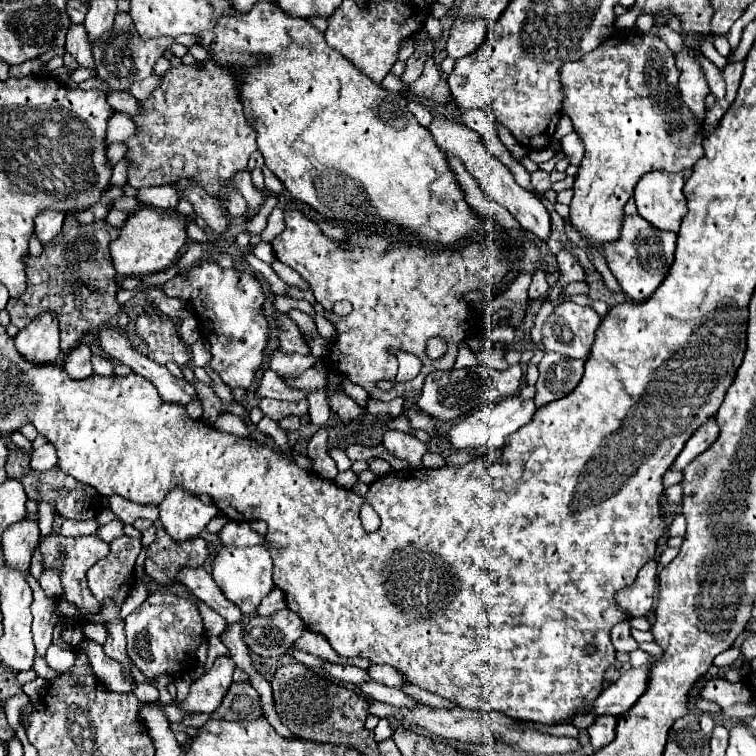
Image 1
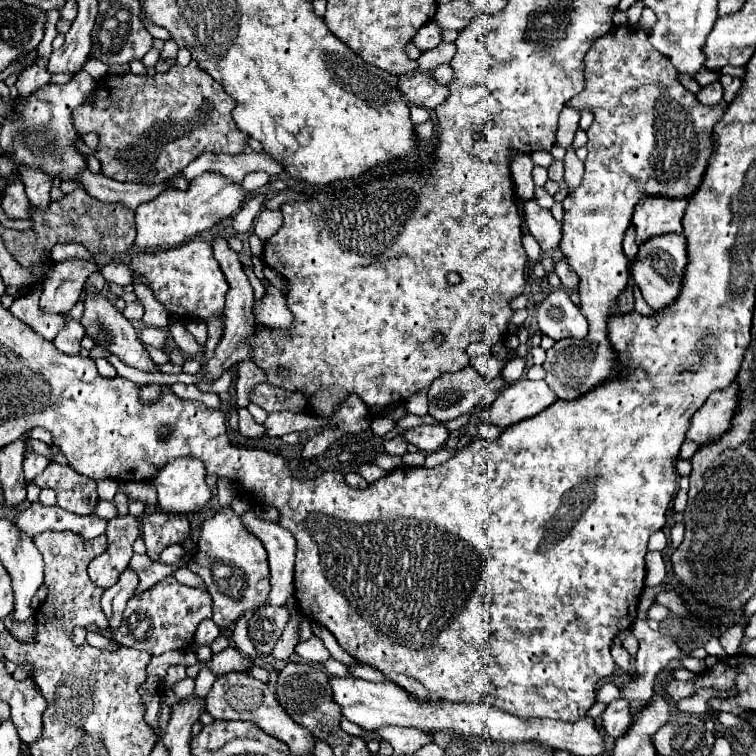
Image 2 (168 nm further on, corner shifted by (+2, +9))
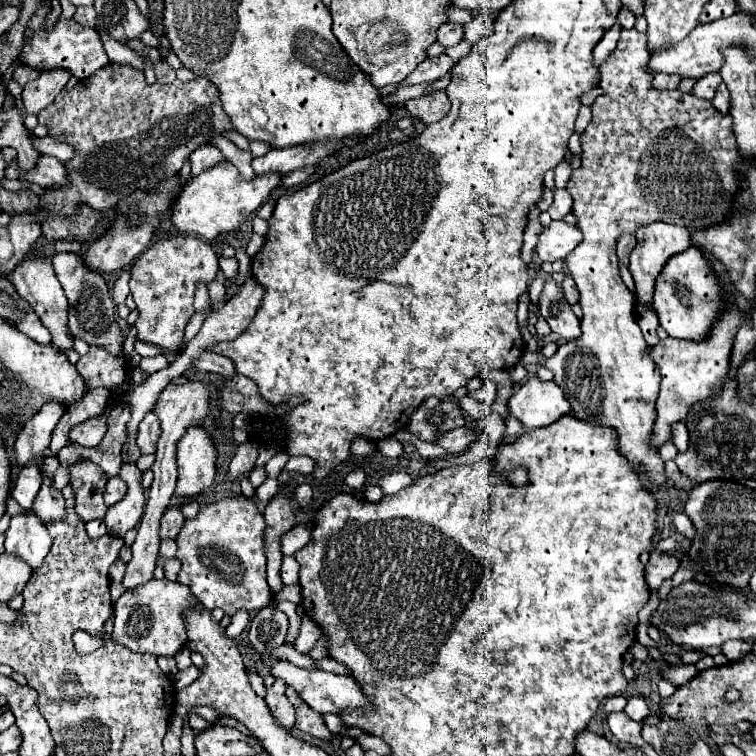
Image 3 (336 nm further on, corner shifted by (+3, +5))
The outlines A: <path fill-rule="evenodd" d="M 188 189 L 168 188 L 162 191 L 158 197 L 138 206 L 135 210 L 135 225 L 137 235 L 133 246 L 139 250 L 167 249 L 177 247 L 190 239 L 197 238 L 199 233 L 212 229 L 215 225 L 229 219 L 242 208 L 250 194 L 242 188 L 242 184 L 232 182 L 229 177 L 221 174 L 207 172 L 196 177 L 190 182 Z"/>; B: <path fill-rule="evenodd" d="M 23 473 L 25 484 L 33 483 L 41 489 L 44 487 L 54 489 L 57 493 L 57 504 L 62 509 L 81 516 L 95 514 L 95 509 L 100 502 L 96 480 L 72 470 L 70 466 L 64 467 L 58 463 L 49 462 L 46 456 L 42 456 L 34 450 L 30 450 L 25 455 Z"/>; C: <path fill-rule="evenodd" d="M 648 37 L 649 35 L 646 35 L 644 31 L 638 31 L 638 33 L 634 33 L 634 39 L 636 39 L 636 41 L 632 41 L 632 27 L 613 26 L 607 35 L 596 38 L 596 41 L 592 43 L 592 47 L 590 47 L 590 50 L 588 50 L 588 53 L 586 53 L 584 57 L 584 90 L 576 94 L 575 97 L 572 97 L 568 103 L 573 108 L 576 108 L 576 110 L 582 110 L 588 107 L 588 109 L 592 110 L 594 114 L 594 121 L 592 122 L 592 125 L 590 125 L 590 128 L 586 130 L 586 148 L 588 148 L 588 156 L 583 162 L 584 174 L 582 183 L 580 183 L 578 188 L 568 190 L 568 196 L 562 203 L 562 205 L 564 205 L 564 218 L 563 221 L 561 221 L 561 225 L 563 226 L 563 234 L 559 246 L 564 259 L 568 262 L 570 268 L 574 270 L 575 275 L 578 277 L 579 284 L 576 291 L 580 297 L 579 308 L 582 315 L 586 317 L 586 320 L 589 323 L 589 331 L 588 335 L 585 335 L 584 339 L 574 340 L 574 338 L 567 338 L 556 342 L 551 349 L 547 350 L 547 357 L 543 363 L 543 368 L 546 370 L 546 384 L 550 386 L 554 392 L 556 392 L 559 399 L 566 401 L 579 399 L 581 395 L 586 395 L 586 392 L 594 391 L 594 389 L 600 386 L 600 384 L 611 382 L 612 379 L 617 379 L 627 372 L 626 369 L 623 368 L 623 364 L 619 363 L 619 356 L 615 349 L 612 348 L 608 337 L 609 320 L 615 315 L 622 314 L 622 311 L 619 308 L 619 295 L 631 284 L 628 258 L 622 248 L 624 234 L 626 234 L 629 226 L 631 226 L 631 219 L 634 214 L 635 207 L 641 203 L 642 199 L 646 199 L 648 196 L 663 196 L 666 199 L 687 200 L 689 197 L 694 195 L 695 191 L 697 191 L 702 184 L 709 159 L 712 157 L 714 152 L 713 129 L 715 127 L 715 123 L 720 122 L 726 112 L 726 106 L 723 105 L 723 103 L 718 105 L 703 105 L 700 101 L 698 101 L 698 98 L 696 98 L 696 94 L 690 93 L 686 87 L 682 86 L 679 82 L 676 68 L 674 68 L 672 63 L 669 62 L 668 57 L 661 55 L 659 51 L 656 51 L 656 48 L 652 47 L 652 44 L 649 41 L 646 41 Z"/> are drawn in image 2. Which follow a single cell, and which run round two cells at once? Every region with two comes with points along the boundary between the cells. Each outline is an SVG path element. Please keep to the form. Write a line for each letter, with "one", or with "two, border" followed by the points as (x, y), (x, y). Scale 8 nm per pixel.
A: one
B: two, border (49, 462), (46, 468), (32, 480), (33, 482)
C: one

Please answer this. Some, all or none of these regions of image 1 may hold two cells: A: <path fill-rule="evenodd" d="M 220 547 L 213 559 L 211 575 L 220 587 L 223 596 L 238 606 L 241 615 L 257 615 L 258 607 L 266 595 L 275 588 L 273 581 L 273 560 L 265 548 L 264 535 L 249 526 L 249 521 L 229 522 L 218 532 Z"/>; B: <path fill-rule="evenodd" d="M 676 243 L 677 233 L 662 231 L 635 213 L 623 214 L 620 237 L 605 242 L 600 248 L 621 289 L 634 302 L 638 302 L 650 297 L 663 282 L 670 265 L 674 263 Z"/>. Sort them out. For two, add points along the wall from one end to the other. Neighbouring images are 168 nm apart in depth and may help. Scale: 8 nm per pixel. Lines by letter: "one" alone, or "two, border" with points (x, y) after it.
A: two, border (221, 546), (241, 547), (257, 544), (264, 546)
B: one

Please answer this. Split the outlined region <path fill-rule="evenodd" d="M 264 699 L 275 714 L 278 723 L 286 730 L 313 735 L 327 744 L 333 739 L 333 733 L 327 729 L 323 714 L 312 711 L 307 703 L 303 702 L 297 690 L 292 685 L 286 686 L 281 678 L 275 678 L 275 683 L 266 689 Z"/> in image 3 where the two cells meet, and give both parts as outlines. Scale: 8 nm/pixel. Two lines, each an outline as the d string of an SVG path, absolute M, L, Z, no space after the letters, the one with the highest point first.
M275 678L275 683L269 689L266 689L264 699L271 708L271 712L275 714L278 723L286 730L293 731L296 711L295 707L288 701L285 695L286 684L281 678Z
M292 685L286 686L285 695L288 701L295 707L296 718L294 729L297 733L313 735L327 744L333 739L333 733L327 729L323 714L312 711L307 703L303 702L297 690Z

